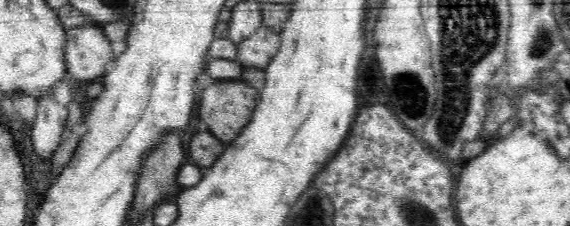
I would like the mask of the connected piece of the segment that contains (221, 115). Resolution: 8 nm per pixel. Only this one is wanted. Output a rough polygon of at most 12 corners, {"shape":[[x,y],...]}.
{"shape":[[239,79],[201,96],[200,120],[226,144],[252,120],[261,98]]}

